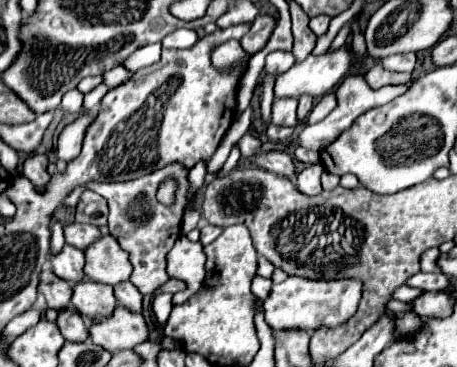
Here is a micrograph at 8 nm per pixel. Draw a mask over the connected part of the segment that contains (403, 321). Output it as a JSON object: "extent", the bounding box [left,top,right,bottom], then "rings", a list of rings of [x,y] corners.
{"extent":[397,312,423,336],"rings":[[[405,312],[397,318],[397,336],[411,336],[419,330],[421,324],[423,324],[423,318]]]}

